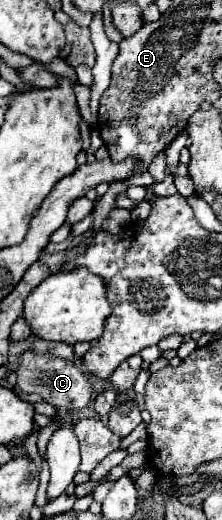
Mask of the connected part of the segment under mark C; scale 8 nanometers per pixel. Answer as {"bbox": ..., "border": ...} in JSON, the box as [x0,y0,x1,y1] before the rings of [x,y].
{"bbox":[16,351,92,409],"border":[[[26,351],[22,355],[20,367],[16,369],[18,389],[22,393],[38,393],[44,401],[54,405],[56,409],[82,409],[92,399],[92,383],[90,379],[68,359],[56,359],[50,355],[34,355]]]}

